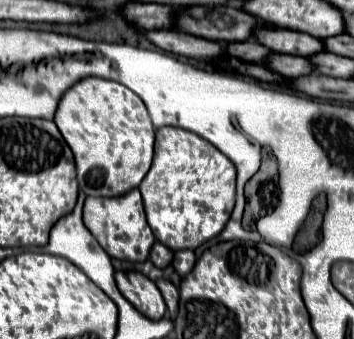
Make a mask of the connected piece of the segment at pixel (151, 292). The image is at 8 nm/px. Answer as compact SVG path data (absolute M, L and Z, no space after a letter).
M118 271L116 273L116 285L120 293L148 319L162 319L166 315L166 303L162 299L162 293L150 281L146 275L130 271Z

